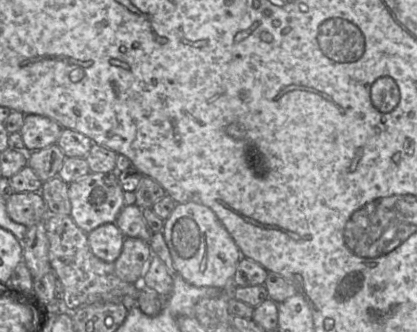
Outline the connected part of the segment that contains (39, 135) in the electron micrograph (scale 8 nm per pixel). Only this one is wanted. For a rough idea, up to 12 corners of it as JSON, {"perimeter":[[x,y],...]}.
{"perimeter":[[25,115],[19,131],[31,153],[57,144],[62,129],[49,117]]}

